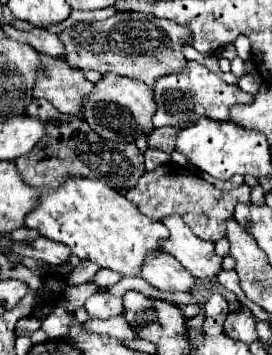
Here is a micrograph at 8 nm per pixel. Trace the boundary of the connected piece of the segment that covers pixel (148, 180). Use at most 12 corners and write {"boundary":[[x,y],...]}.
{"boundary":[[185,167],[147,171],[125,197],[151,219],[179,213],[219,241],[249,185],[217,189]]}

